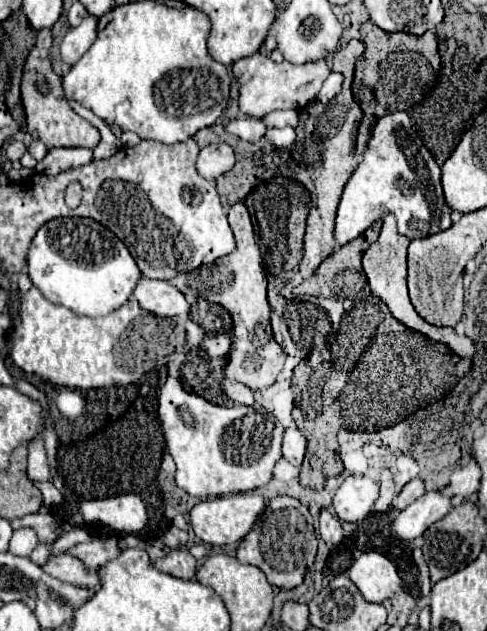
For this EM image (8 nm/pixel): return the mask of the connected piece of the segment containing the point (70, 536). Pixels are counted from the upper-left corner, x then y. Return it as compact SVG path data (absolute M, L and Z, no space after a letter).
M74 527L72 531L64 533L58 541L54 541L52 551L50 551L50 557L54 557L54 555L62 555L62 553L66 553L70 547L74 547L74 545L78 545L78 543L86 543L88 539L90 539L90 535L88 535L84 529Z

